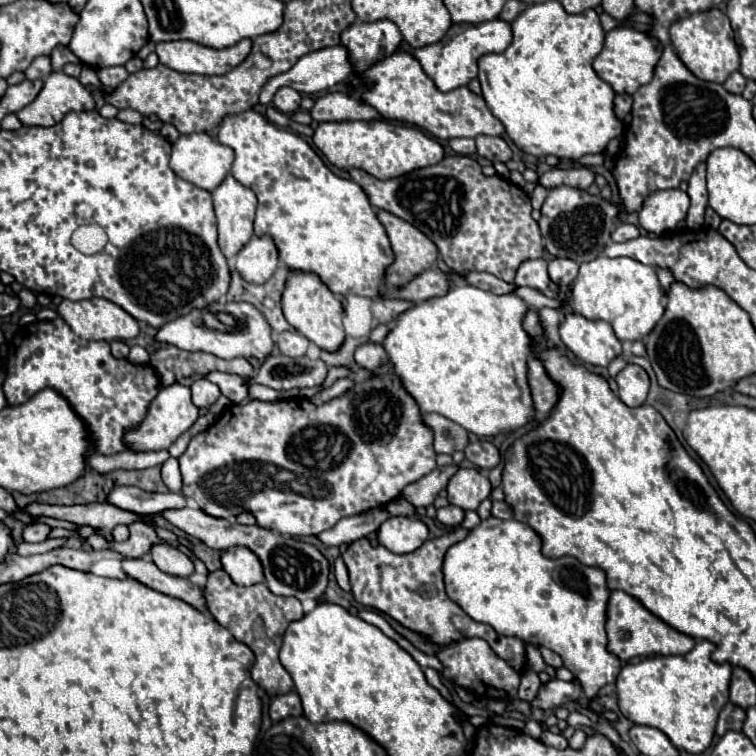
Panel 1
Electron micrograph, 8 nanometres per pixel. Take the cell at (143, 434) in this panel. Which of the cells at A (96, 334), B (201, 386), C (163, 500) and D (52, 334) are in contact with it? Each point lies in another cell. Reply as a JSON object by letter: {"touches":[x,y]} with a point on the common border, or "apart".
{"A":"apart","B":{"touches":[192,399]},"C":"apart","D":{"touches":[140,421]}}

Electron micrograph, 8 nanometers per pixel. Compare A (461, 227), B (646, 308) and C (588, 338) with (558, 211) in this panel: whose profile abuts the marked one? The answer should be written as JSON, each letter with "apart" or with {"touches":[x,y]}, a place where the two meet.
{"A":{"touches":[541,235]},"B":{"touches":[592,259]},"C":"apart"}

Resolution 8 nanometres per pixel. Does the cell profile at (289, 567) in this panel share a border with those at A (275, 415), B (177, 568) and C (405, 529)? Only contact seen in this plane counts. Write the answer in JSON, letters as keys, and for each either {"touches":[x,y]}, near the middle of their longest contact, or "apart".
{"A":{"touches":[275,531]},"B":"apart","C":"apart"}

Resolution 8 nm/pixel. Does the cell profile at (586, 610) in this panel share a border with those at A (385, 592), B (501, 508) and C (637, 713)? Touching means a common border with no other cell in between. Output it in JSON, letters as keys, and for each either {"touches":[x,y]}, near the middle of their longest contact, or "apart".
{"A":{"touches":[462,608]},"B":{"touches":[501,518]},"C":{"touches":[618,673]}}

